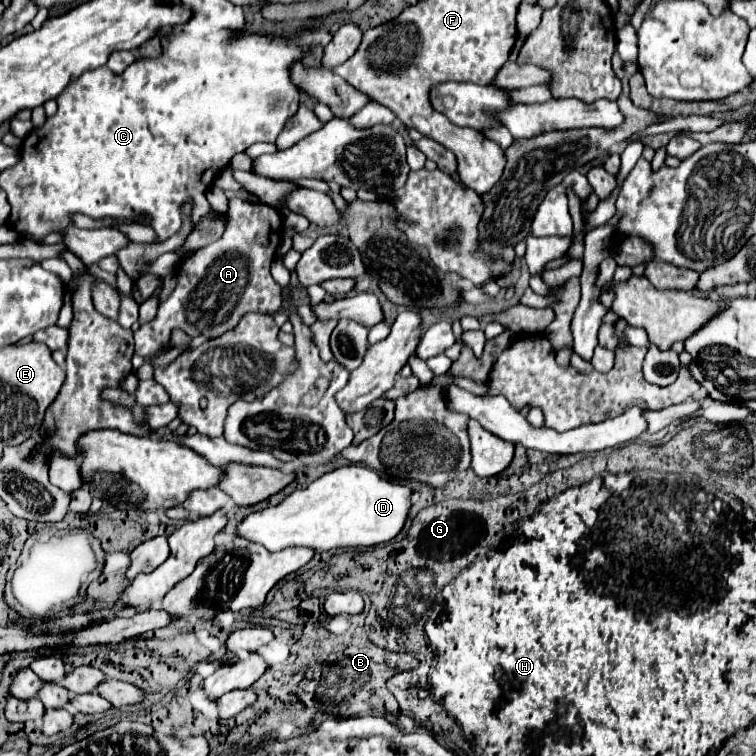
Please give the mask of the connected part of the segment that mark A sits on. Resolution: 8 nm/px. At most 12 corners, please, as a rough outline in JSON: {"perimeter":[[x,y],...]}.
{"perimeter":[[230,197],[224,235],[176,267],[134,333],[212,339],[282,307],[270,263],[284,233],[264,203]]}

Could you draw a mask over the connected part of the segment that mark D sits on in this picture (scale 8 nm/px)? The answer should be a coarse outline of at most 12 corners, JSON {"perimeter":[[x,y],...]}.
{"perimeter":[[338,467],[238,533],[268,551],[394,539],[412,489]]}

